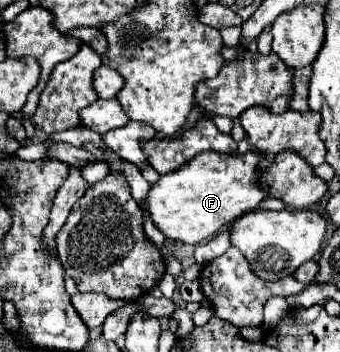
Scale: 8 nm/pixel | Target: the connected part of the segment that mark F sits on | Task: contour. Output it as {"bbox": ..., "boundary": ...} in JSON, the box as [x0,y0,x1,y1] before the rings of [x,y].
{"bbox":[146,151,268,245],"boundary":[[[248,151],[246,155],[202,153],[176,173],[162,175],[150,187],[146,199],[154,225],[166,237],[190,245],[212,239],[222,227],[228,227],[242,213],[256,209],[268,197],[268,189],[262,187],[262,171],[258,169],[262,157],[260,151]]]}

